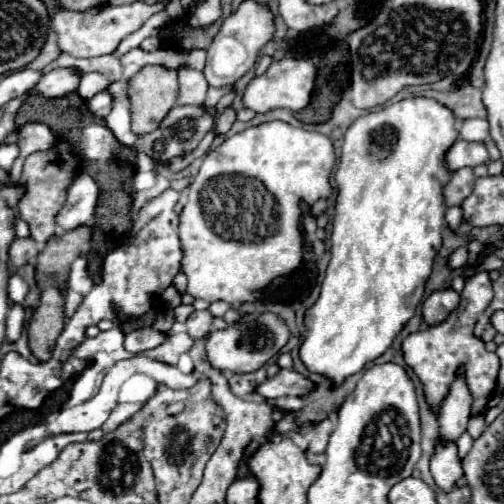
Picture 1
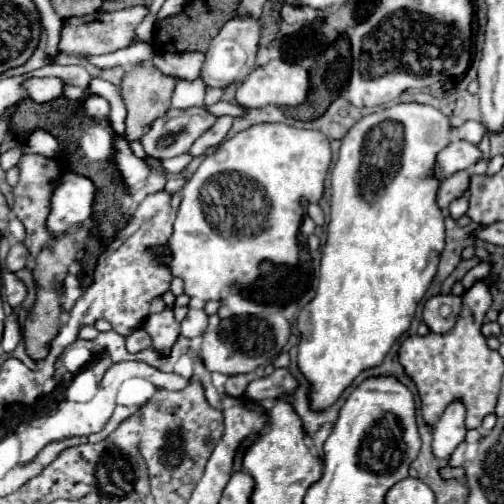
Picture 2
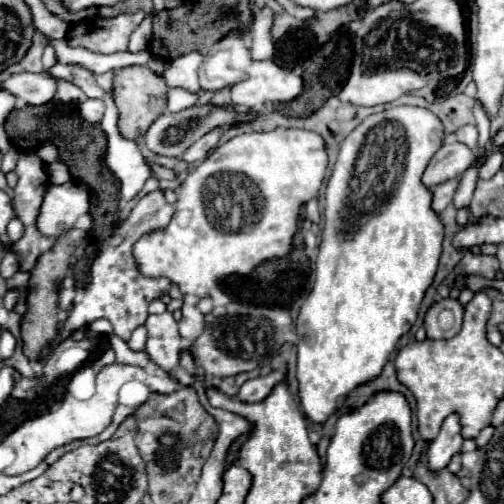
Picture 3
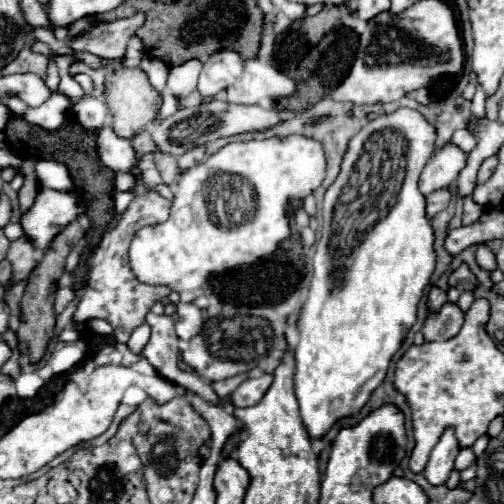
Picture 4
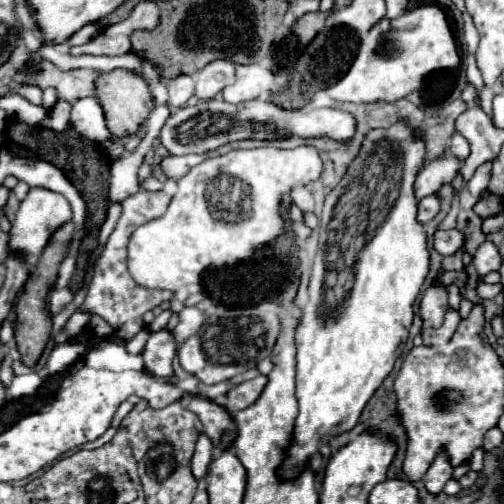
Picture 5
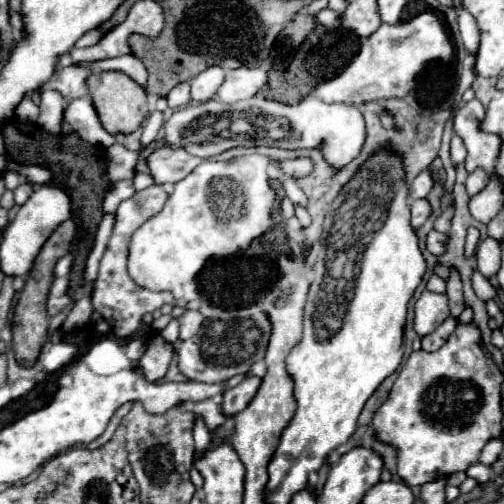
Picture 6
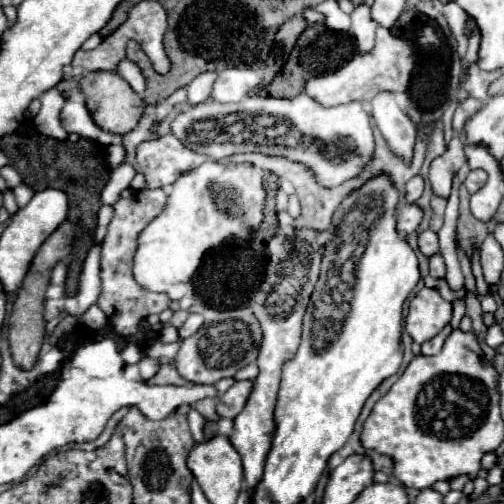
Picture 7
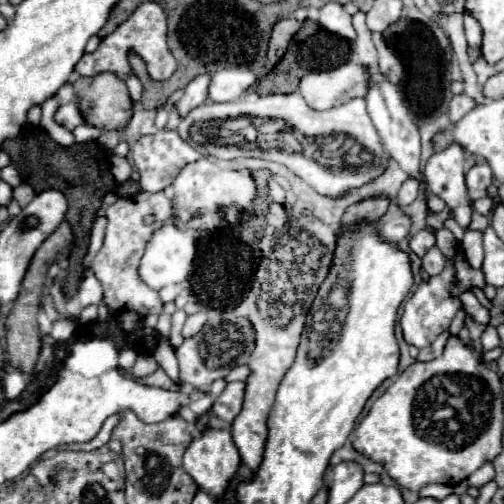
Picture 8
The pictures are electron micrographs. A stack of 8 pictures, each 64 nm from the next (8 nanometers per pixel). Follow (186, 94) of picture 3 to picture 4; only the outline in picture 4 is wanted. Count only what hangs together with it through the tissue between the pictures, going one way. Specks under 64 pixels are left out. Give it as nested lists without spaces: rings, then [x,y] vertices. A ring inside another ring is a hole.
[[[164,94],[158,120],[166,118],[166,116],[172,116],[172,114],[178,110],[178,106],[180,106],[180,98],[178,98],[178,96],[174,96],[174,94]]]

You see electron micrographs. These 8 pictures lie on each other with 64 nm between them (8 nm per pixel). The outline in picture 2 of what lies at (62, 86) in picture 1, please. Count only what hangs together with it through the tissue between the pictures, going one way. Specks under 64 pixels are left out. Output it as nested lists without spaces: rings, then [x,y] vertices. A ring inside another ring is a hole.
[[[28,78],[22,86],[34,102],[48,102],[62,96],[68,84],[62,78]]]

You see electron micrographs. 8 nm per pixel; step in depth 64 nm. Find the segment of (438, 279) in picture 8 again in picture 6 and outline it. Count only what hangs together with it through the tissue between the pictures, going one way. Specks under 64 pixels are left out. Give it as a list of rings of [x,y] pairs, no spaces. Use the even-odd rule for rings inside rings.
[[[424,290],[414,304],[414,330],[422,338],[434,332],[448,316],[450,316],[448,300],[438,298],[436,292]]]

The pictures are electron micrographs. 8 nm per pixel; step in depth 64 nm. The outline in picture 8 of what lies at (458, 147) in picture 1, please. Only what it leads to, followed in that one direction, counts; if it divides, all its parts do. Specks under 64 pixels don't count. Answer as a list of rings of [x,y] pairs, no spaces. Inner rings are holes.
[[[410,178],[410,180],[406,180],[406,182],[402,184],[396,202],[404,208],[404,206],[412,204],[416,198],[418,198],[418,180],[416,180],[416,178]]]

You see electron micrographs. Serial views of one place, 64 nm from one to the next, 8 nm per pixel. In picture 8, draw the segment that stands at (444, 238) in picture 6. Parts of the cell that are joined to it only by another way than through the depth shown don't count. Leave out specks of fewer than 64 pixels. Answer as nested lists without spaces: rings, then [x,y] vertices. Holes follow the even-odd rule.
[[[420,230],[418,234],[414,234],[412,236],[412,240],[410,240],[410,248],[422,258],[426,252],[428,252],[428,248],[432,248],[436,244],[436,238],[434,238],[434,234],[430,232],[430,230]]]

